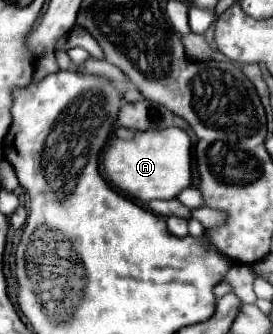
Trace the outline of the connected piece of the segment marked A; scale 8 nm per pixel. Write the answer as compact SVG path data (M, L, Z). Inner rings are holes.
M169 127L139 131L131 141L111 139L103 151L103 169L117 191L131 195L143 203L149 203L151 199L175 199L179 191L191 185L191 137L179 127Z

